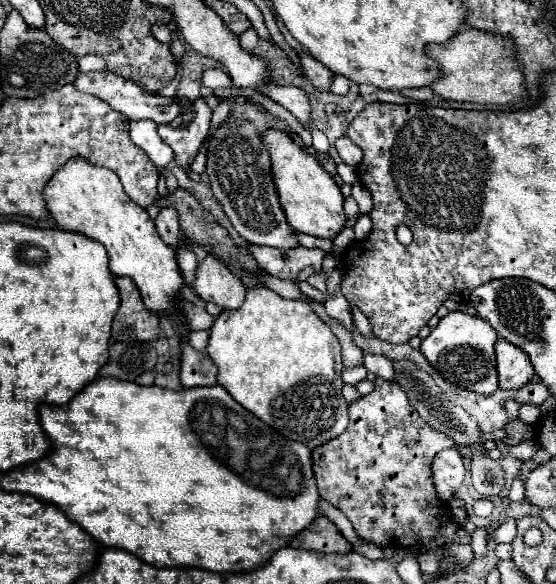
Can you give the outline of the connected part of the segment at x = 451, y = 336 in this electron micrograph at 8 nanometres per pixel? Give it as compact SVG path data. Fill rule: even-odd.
M462 311L448 313L440 323L430 331L426 339L422 339L422 353L432 363L432 367L450 383L470 389L474 393L492 395L498 389L498 373L496 373L496 353L494 343L498 335L484 323L480 317L470 317Z

